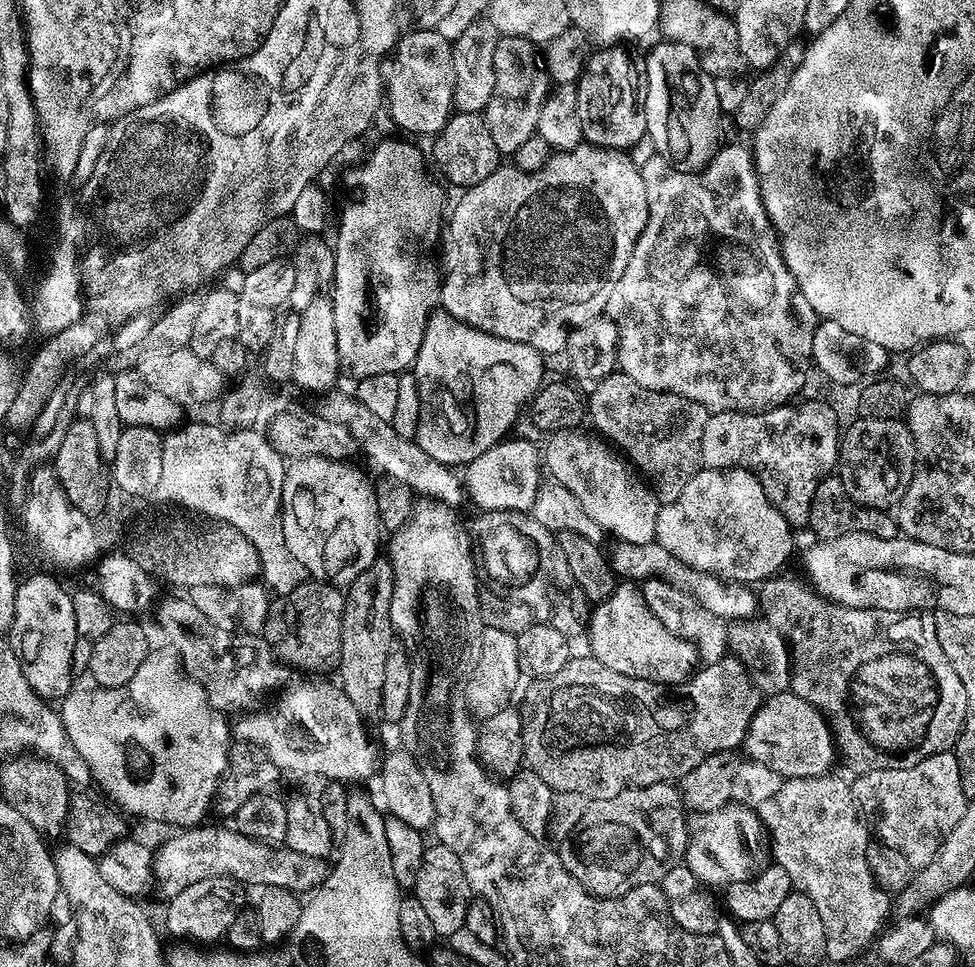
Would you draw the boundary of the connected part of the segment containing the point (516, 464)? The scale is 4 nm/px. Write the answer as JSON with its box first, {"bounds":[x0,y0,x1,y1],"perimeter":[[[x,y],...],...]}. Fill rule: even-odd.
{"bounds":[462,438,542,512],"perimeter":[[[505,438],[490,450],[478,454],[478,458],[474,458],[474,462],[470,462],[463,469],[462,483],[467,499],[473,500],[478,506],[477,509],[486,512],[528,512],[531,509],[536,490],[542,483],[542,456],[530,441],[512,439]]]}

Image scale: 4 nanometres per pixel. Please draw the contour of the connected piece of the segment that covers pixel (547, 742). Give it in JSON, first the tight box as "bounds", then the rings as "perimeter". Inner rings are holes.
{"bounds":[518,654,762,801],"perimeter":[[[591,654],[573,655],[566,662],[566,666],[562,666],[562,670],[557,670],[555,674],[550,674],[546,678],[533,679],[529,683],[532,685],[524,692],[524,701],[518,704],[520,737],[524,747],[523,763],[534,774],[538,774],[538,778],[542,778],[542,782],[546,782],[546,786],[550,786],[553,793],[582,794],[589,801],[610,798],[627,788],[641,788],[651,784],[679,781],[685,773],[694,770],[694,766],[698,766],[706,757],[714,755],[715,752],[731,753],[732,748],[739,749],[741,747],[744,733],[747,732],[748,724],[752,721],[752,715],[758,711],[762,703],[762,695],[760,696],[755,682],[752,681],[751,674],[748,672],[751,671],[746,670],[746,665],[742,661],[728,654],[718,662],[699,667],[692,673],[690,682],[679,685],[675,690],[669,690],[663,684],[655,684],[642,678],[630,678],[626,674],[618,674],[618,670],[610,670],[610,666],[602,666],[602,662],[595,660]]]}

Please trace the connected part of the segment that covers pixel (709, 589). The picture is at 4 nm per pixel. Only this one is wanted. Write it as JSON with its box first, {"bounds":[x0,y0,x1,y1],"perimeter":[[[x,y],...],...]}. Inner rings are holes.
{"bounds":[610,540,758,622],"perimeter":[[[621,540],[613,543],[612,552],[610,551],[610,567],[617,577],[623,578],[628,582],[643,582],[645,580],[657,579],[664,580],[674,590],[682,590],[682,594],[690,594],[710,614],[720,617],[725,622],[735,622],[737,620],[751,621],[752,615],[758,612],[758,596],[755,591],[752,592],[747,583],[729,582],[727,579],[711,576],[709,572],[694,570],[694,566],[686,566],[670,550],[666,550],[660,544],[655,542],[650,544],[635,544]]]}

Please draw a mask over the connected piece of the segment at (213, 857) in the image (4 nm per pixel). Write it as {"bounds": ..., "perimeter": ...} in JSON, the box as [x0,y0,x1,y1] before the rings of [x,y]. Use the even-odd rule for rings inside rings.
{"bounds":[152,826,330,901],"perimeter":[[[231,826],[204,827],[177,831],[177,836],[170,837],[160,849],[155,849],[152,858],[152,880],[154,888],[156,884],[165,901],[172,900],[182,894],[186,886],[191,886],[193,882],[207,876],[230,876],[244,886],[278,886],[308,894],[329,874],[330,864],[327,859],[310,858],[306,854],[290,850],[287,846],[264,844],[260,840],[246,838],[246,834]]]}

